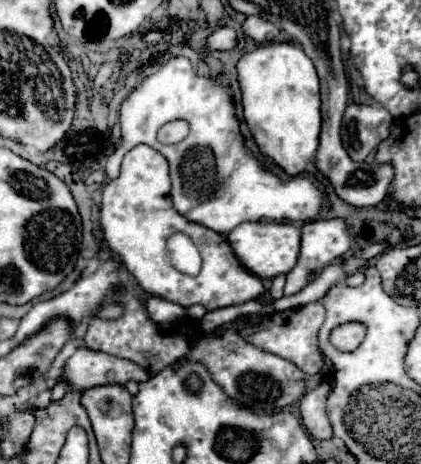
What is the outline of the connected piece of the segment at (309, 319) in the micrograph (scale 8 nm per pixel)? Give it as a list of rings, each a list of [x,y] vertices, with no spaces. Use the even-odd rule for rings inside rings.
[[[311,303],[301,309],[263,313],[257,319],[241,315],[235,319],[235,327],[251,345],[295,363],[307,375],[319,375],[325,365],[323,353],[317,345],[317,333],[319,333],[319,327],[323,325],[323,319],[325,319],[325,307],[321,303]]]

